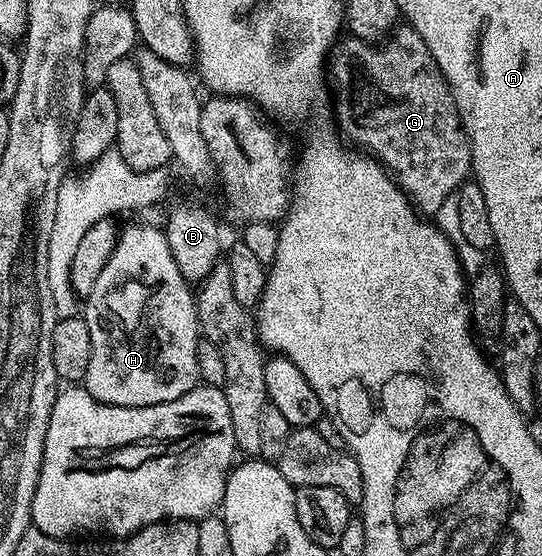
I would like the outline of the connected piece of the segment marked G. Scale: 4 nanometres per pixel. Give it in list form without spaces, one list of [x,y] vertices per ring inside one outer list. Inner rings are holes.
[[[411,26],[397,27],[380,43],[349,35],[341,39],[331,53],[330,76],[344,83],[344,96],[336,100],[336,112],[340,115],[339,131],[344,131],[353,140],[353,145],[375,156],[391,172],[421,213],[436,213],[438,206],[442,206],[442,202],[446,202],[446,198],[450,198],[469,179],[472,147],[464,123],[460,121],[460,111],[456,109],[448,80],[430,54],[426,42],[422,42]]]

